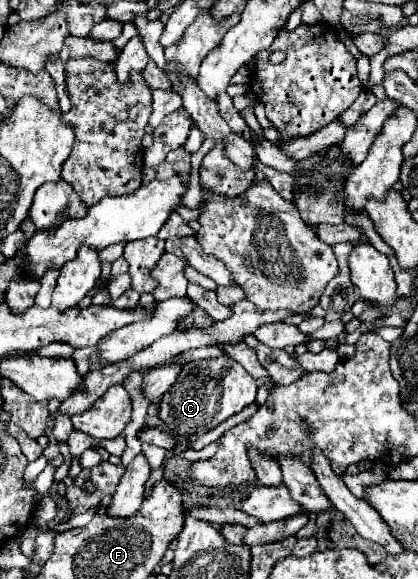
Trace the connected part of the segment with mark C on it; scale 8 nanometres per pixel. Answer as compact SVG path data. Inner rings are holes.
M222 355L216 359L200 359L182 367L180 377L172 385L168 393L164 393L160 403L160 419L168 425L168 429L180 437L202 435L234 413L242 411L246 405L256 399L256 383L248 377L242 365L236 365L232 357ZM200 371L200 373L196 373Z

